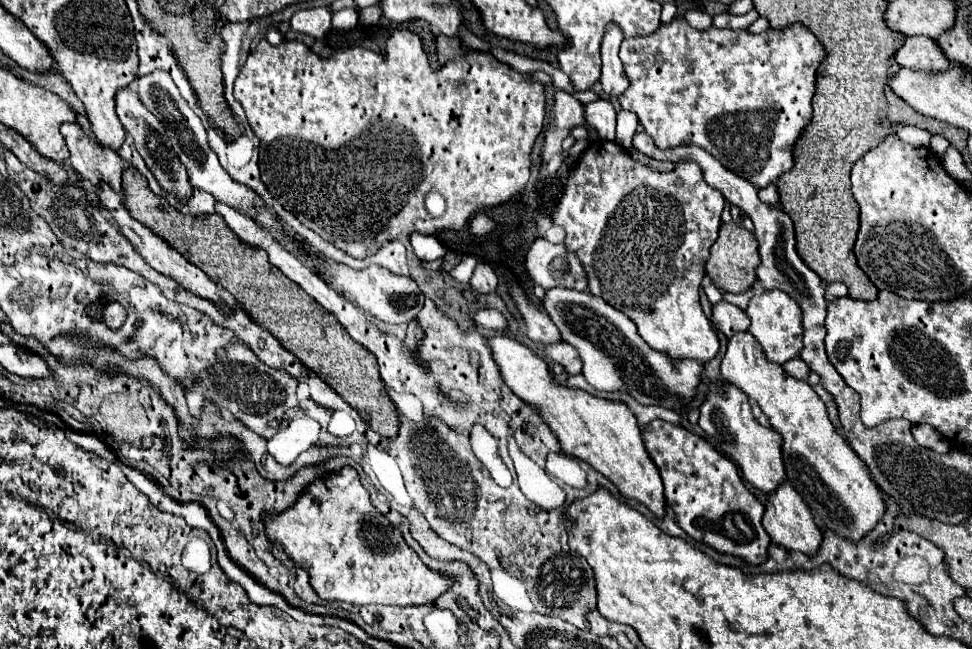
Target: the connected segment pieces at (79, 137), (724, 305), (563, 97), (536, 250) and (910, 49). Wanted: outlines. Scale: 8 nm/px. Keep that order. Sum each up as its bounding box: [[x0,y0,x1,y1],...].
[[61,114,123,196],[711,300,749,338],[555,90,587,128],[525,238,587,292],[895,36,949,74]]

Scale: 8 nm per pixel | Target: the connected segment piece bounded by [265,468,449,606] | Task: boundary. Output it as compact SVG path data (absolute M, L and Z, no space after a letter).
M343 468L331 478L317 480L301 500L289 512L265 520L269 536L285 544L285 552L301 564L311 576L311 586L323 600L345 600L351 604L397 604L397 606L417 606L431 604L433 598L443 594L449 588L449 580L439 572L425 568L419 556L405 544L401 532L379 514L371 500L369 492L363 488L357 472L353 468Z

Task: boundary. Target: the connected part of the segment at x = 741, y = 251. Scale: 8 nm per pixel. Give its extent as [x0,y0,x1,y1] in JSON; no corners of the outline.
[705,224,761,292]

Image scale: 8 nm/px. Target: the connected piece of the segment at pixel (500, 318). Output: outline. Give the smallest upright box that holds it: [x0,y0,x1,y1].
[473,308,665,520]

